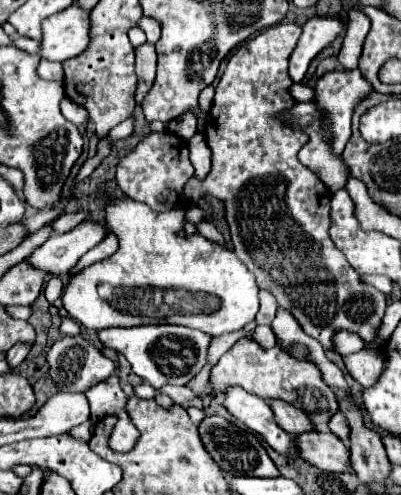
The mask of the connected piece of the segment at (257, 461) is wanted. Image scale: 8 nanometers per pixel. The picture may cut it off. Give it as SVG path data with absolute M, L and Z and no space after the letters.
M206 416L198 424L198 432L200 432L200 440L202 440L206 452L214 458L214 462L224 472L236 472L240 476L260 476L260 478L278 476L278 468L274 466L268 452L264 450L264 446L258 442L258 438L250 430L240 428L222 416Z

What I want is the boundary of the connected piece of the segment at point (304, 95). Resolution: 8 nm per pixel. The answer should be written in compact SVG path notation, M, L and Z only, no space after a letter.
M292 84L290 96L296 98L298 102L310 102L310 100L314 100L314 90L310 86L304 86L304 84Z

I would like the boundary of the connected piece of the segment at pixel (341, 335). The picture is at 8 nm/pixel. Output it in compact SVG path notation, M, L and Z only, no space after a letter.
M346 330L338 332L332 340L334 340L334 352L338 352L340 356L348 356L364 348L364 340L354 332L346 332Z

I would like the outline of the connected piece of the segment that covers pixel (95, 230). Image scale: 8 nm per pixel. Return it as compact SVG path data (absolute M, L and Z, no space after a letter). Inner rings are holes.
M82 222L66 234L52 234L26 260L34 268L40 268L52 276L66 274L104 236L106 236L106 232L102 226Z

